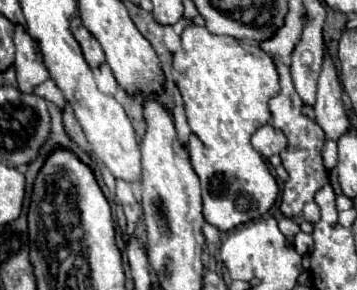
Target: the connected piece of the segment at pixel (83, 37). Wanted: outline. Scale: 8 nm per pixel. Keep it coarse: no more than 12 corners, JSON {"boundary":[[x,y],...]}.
{"boundary":[[85,27],[75,31],[89,67],[105,61],[99,41]]}

